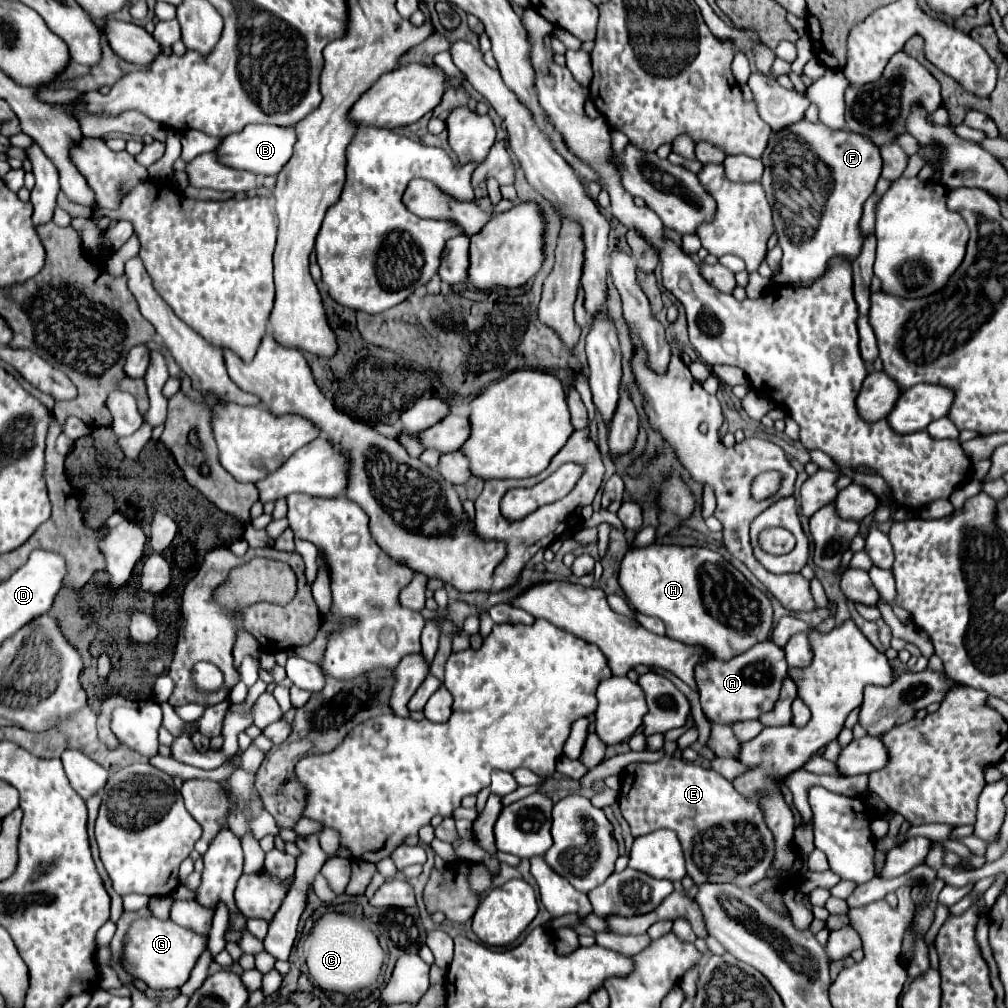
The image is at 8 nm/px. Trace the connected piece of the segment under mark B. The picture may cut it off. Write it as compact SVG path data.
M247 125L245 129L225 135L215 149L217 161L231 167L251 171L255 175L277 175L291 159L295 145L295 131L275 125Z

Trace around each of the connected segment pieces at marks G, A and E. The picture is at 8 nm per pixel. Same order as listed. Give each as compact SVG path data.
M157 917L149 919L137 919L129 927L127 943L123 949L123 967L127 973L131 973L135 979L145 981L153 989L169 989L169 987L181 987L189 973L199 959L199 955L205 949L205 937L183 929L171 921L161 921Z
M771 639L753 645L729 661L707 659L695 667L695 681L699 687L703 713L721 725L757 719L761 713L769 711L779 697L783 677L787 677L785 653Z
M665 742L664 750L667 755L657 763L637 763L629 767L627 773L621 777L621 793L619 793L619 807L621 815L631 827L631 835L647 835L657 829L671 829L677 833L685 861L687 861L687 875L699 883L733 883L741 889L749 889L753 883L761 881L773 861L773 835L767 829L761 809L757 803L739 795L731 781L715 773L713 769L703 769L699 765L687 763L679 757L673 757L678 747L677 742Z

